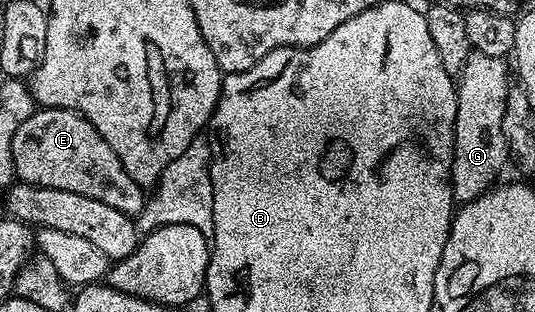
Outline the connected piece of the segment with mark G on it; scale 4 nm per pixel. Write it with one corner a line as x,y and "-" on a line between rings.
472,54
468,61
465,62
465,66
462,72
458,76
458,83
456,85
456,101
458,102
458,110
456,111
456,141
454,142
454,154
452,155
452,195
461,205
470,203
474,198
483,196
489,188
493,187
497,183
500,171
504,168
504,163
510,159
510,151
508,146
508,139
504,132
504,118
506,115
506,109
504,109
504,99
508,96
508,72
510,76
510,68
504,60
498,58
490,58
489,56
481,56
479,54

